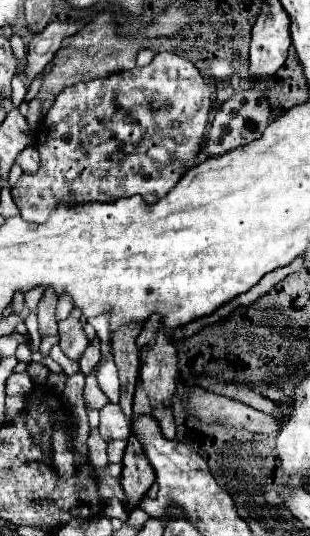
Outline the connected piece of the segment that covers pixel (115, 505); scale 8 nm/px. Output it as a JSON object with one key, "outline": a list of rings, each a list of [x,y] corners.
{"outline":[[[112,497],[105,504],[103,511],[108,518],[118,518],[120,520],[128,519],[128,515],[126,515],[128,513],[124,509],[123,504],[116,497]]]}

